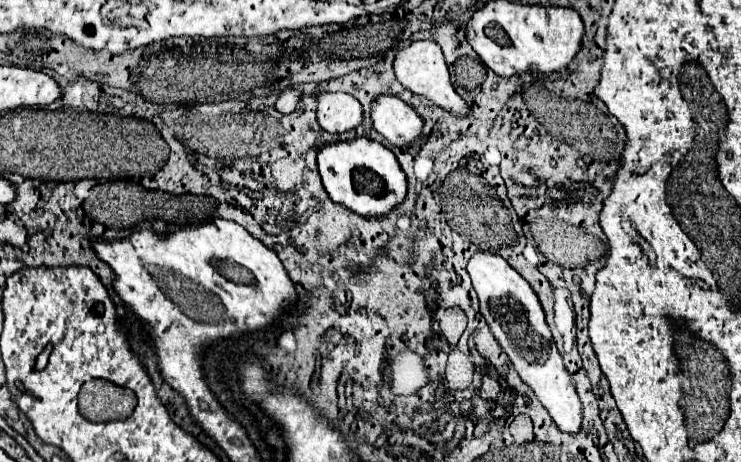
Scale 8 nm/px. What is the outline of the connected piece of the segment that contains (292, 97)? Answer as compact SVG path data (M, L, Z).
M287 89L287 91L283 91L283 93L279 95L275 107L277 107L277 111L281 111L281 113L291 113L291 111L295 109L297 101L299 101L299 91Z

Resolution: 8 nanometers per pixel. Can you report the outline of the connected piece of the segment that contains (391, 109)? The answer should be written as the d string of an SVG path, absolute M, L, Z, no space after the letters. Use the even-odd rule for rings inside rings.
M381 95L375 99L371 107L373 127L393 145L405 147L413 143L421 131L425 121L399 97Z

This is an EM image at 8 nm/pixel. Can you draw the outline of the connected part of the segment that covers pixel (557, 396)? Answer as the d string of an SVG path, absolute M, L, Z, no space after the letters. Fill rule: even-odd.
M475 253L467 265L467 271L479 295L481 315L523 383L533 389L561 431L577 433L581 427L581 401L555 347L551 331L545 323L545 313L531 285L501 255L493 253Z

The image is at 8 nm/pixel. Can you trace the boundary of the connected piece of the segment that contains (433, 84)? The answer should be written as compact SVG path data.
M415 41L415 43L411 43L409 47L405 47L397 53L397 57L393 61L393 67L395 67L395 75L397 75L399 83L403 87L407 87L409 91L413 91L415 95L427 97L429 101L433 101L437 107L445 109L451 115L457 115L457 117L469 115L471 107L453 89L451 79L449 79L449 71L447 71L443 53L441 53L441 47L437 43L433 43L433 41Z

